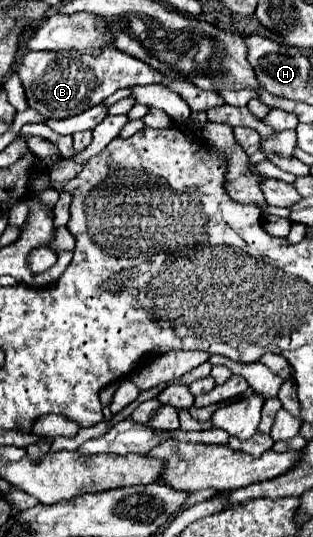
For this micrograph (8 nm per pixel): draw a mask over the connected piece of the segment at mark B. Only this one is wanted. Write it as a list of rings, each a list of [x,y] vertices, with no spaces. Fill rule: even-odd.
[[[105,45],[97,55],[77,51],[29,51],[21,59],[17,73],[23,81],[29,107],[37,109],[47,119],[65,119],[83,113],[85,109],[99,105],[117,89],[163,83],[167,79],[163,73],[157,73],[157,69],[149,69],[149,65],[113,45]]]

